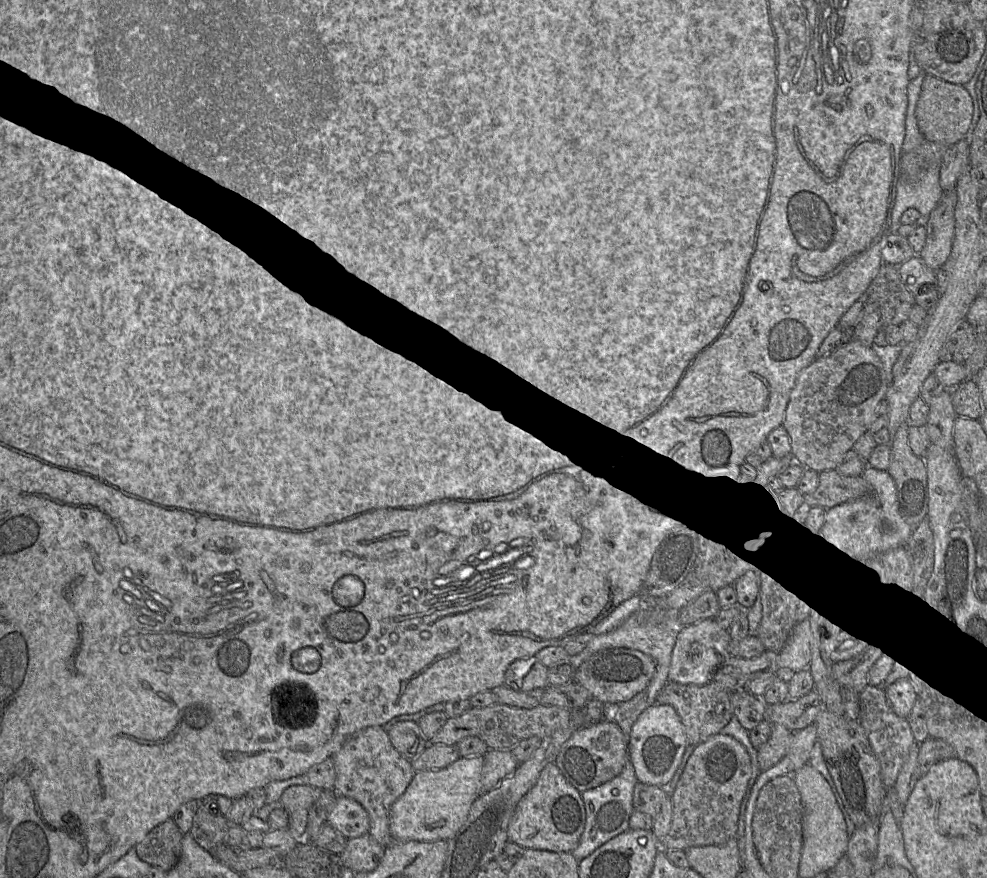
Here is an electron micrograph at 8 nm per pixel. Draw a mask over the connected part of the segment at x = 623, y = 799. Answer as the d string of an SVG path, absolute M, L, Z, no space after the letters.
M628 759L618 776L598 787L581 793L586 810L585 828L578 846L571 852L578 862L592 854L610 839L630 829L629 820L634 811L633 792L637 783L638 779L635 775L634 767Z

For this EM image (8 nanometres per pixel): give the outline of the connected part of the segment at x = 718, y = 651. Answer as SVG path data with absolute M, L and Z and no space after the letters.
M708 618L682 627L673 648L668 680L680 684L696 685L704 685L712 681L720 659L725 662L731 656L731 641L729 630L720 627L715 618Z

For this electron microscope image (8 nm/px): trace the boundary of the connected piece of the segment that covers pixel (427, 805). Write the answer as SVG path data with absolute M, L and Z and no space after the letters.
M484 756L460 757L439 770L415 772L411 782L390 810L390 836L395 841L448 840L464 824L474 801L481 794Z

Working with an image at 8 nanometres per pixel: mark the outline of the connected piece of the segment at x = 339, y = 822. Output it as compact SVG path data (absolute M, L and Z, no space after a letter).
M337 796L327 817L327 823L346 839L369 833L370 818L366 809L355 799Z

